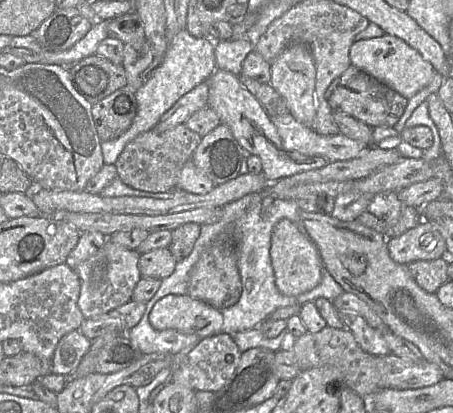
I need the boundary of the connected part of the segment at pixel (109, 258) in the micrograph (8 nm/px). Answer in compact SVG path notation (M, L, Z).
M108 237L93 256L76 267L74 271L81 285L78 307L85 319L108 313L131 300L135 286L142 278L139 259L140 254L136 250L125 248Z

